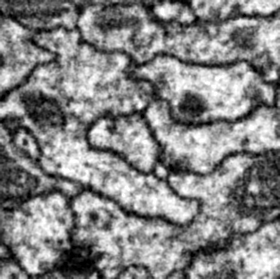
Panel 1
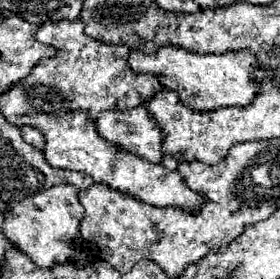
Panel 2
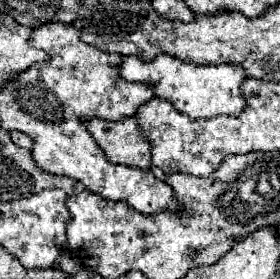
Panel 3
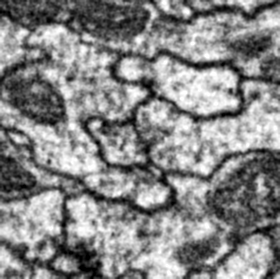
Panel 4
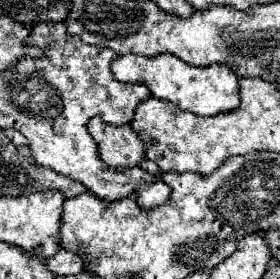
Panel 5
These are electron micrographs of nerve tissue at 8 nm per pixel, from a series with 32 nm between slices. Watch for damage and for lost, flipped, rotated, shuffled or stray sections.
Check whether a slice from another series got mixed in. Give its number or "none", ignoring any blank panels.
none

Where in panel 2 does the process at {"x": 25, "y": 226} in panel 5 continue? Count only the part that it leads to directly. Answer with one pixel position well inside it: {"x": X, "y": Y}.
{"x": 47, "y": 226}

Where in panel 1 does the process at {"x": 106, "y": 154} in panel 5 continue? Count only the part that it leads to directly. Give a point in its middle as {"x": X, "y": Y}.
{"x": 129, "y": 136}

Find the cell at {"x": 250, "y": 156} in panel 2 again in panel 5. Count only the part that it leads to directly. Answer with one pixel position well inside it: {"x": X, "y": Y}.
{"x": 197, "y": 229}

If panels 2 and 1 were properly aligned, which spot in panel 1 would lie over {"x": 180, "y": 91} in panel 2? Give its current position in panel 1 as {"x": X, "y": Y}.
{"x": 173, "y": 101}

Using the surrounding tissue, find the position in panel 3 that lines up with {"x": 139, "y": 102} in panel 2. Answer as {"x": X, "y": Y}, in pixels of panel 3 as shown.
{"x": 132, "y": 111}

